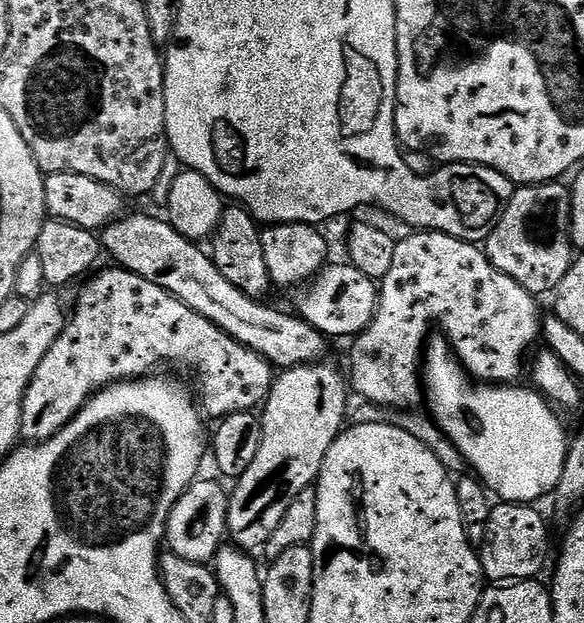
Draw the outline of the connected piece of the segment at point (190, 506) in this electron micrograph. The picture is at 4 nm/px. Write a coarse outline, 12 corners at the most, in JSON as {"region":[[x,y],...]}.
{"region":[[196,478],[167,519],[166,547],[210,565],[227,536],[228,493]]}

